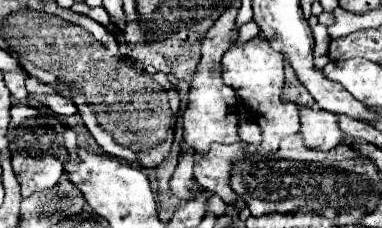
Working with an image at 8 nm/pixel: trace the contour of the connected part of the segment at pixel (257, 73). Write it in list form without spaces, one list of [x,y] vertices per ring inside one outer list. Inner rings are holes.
[[[254,37],[250,39],[246,45],[242,47],[230,47],[224,57],[222,57],[222,67],[224,67],[224,73],[222,73],[222,81],[228,83],[236,95],[240,99],[244,99],[244,103],[250,105],[250,109],[254,111],[256,115],[256,123],[262,127],[262,135],[264,135],[264,141],[260,145],[248,145],[252,147],[252,151],[260,153],[260,155],[274,155],[280,147],[280,141],[284,137],[290,137],[290,135],[296,135],[300,131],[300,115],[298,115],[298,107],[294,103],[286,103],[280,99],[280,89],[284,85],[284,55],[274,51],[270,47],[270,43],[264,39],[264,37]]]

